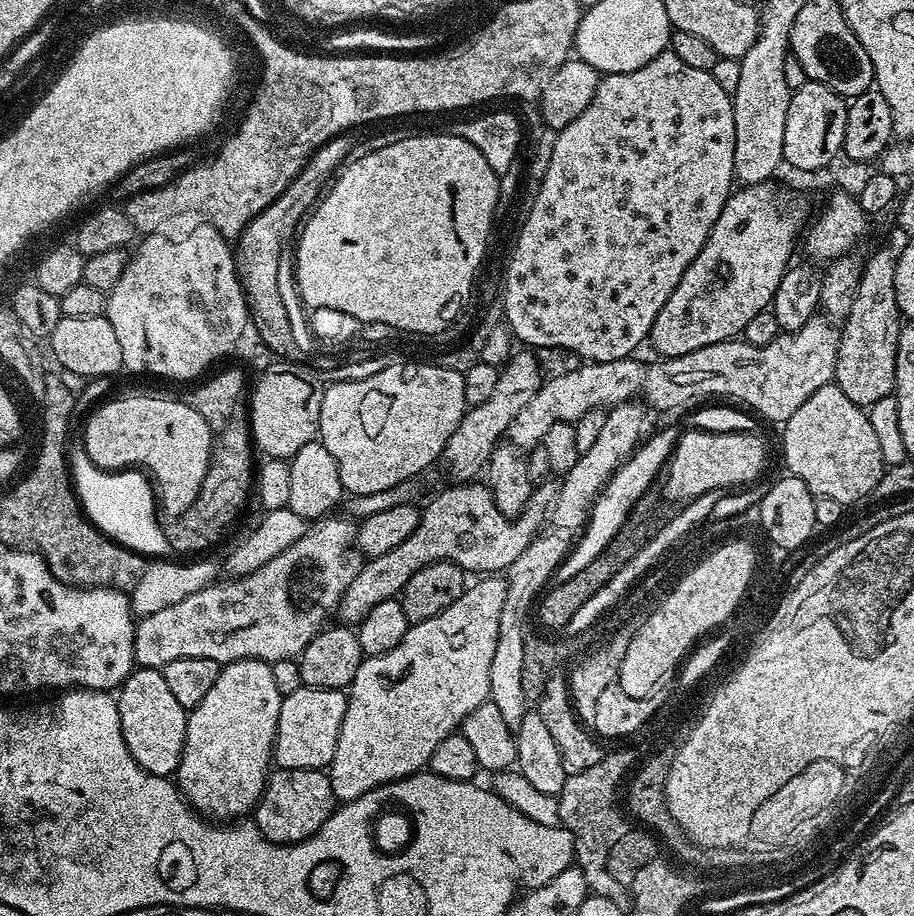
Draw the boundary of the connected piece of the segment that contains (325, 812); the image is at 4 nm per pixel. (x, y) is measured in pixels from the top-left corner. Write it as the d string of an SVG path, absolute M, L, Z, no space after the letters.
M276 768L264 784L264 793L254 809L254 823L258 831L275 844L297 844L310 838L330 818L338 801L330 786L327 771L318 768Z

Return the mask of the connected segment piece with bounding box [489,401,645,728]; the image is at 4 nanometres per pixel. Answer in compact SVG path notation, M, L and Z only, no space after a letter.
M635 401L617 404L609 409L606 423L602 426L601 433L598 434L593 445L589 450L581 453L573 469L562 478L561 484L557 487L556 497L552 501L549 517L544 521L539 534L510 564L504 574L505 596L502 615L499 618L498 644L495 647L490 668L489 699L501 711L506 723L513 728L520 724L528 711L528 699L522 690L521 680L523 642L526 637L522 632L522 623L525 622L529 612L531 615L536 599L547 589L558 567L568 557L568 553L571 552L580 535L584 533L593 504L605 485L638 449L643 437L643 411L645 412L643 405Z

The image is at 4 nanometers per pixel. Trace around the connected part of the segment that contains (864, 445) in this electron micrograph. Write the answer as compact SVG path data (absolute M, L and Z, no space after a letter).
M835 382L814 390L794 414L783 421L784 428L784 464L791 475L797 476L812 491L813 497L834 498L834 502L845 506L856 504L860 499L871 497L874 486L884 476L886 465L882 458L882 449L878 447L878 438L874 435L874 426L870 426L867 411L860 408Z

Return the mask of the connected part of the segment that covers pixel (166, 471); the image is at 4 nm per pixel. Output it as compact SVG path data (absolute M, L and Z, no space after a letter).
M124 396L104 404L88 420L84 428L82 445L89 457L100 469L128 470L139 466L154 481L155 495L161 509L175 518L190 510L198 490L202 490L202 478L206 478L208 459L212 456L212 431L207 422L183 399L167 400L164 396Z

